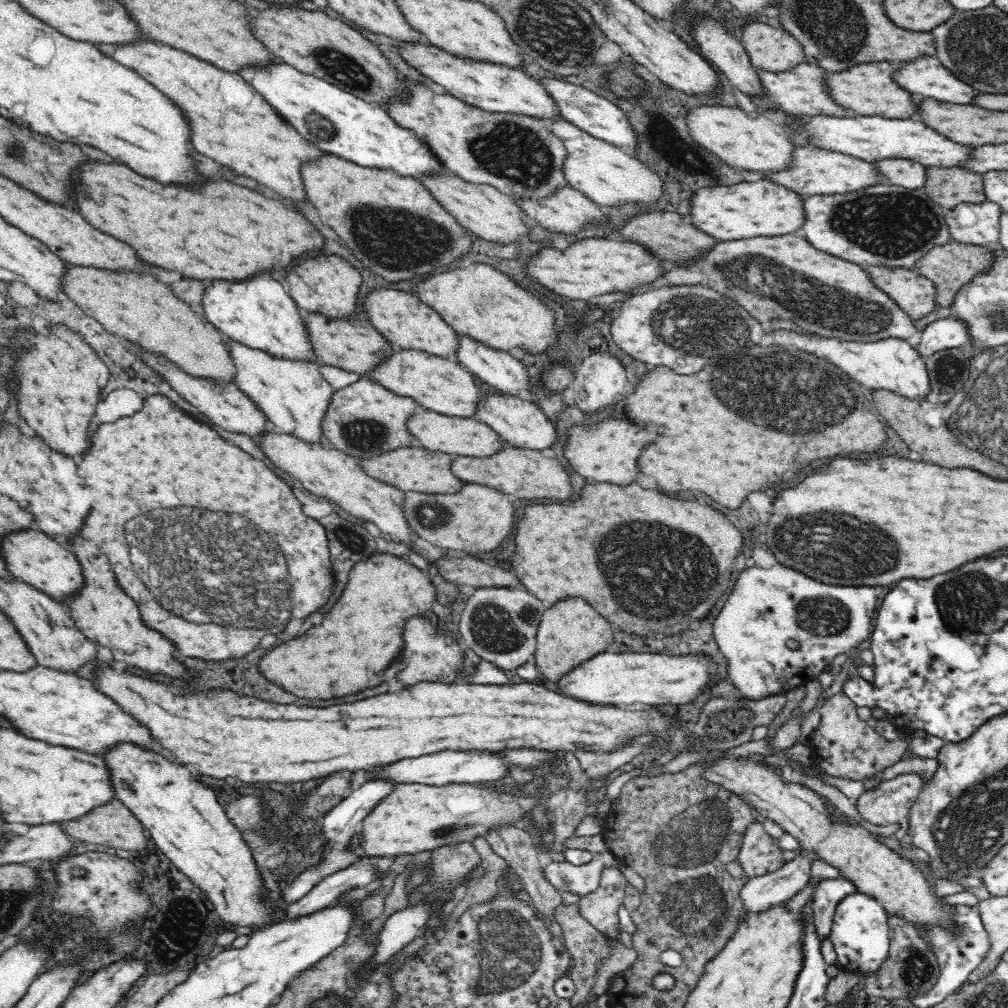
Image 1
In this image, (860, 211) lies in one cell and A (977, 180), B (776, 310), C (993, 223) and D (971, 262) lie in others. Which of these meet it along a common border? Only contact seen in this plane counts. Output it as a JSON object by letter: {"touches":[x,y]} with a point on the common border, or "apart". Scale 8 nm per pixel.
{"A":{"touches":[931,199]},"B":{"touches":[830,253]},"C":{"touches":[948,225]},"D":{"touches":[928,250]}}

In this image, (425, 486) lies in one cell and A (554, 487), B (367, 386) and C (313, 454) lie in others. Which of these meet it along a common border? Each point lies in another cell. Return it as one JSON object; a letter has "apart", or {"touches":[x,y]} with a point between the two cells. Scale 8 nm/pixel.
{"A":{"touches":[453,472]},"B":{"touches":[391,450]},"C":{"touches":[378,480]}}

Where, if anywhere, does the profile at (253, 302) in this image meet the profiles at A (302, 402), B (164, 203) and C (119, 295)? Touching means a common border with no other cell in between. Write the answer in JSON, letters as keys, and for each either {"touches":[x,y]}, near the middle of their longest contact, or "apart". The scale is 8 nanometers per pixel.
{"A":{"touches":[271,354]},"B":{"touches":[240,280]},"C":{"touches":[212,323]}}

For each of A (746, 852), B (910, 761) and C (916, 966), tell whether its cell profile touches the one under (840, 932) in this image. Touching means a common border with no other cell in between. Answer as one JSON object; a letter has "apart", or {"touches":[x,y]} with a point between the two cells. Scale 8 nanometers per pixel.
{"A":"apart","B":"apart","C":{"touches":[888,948]}}

